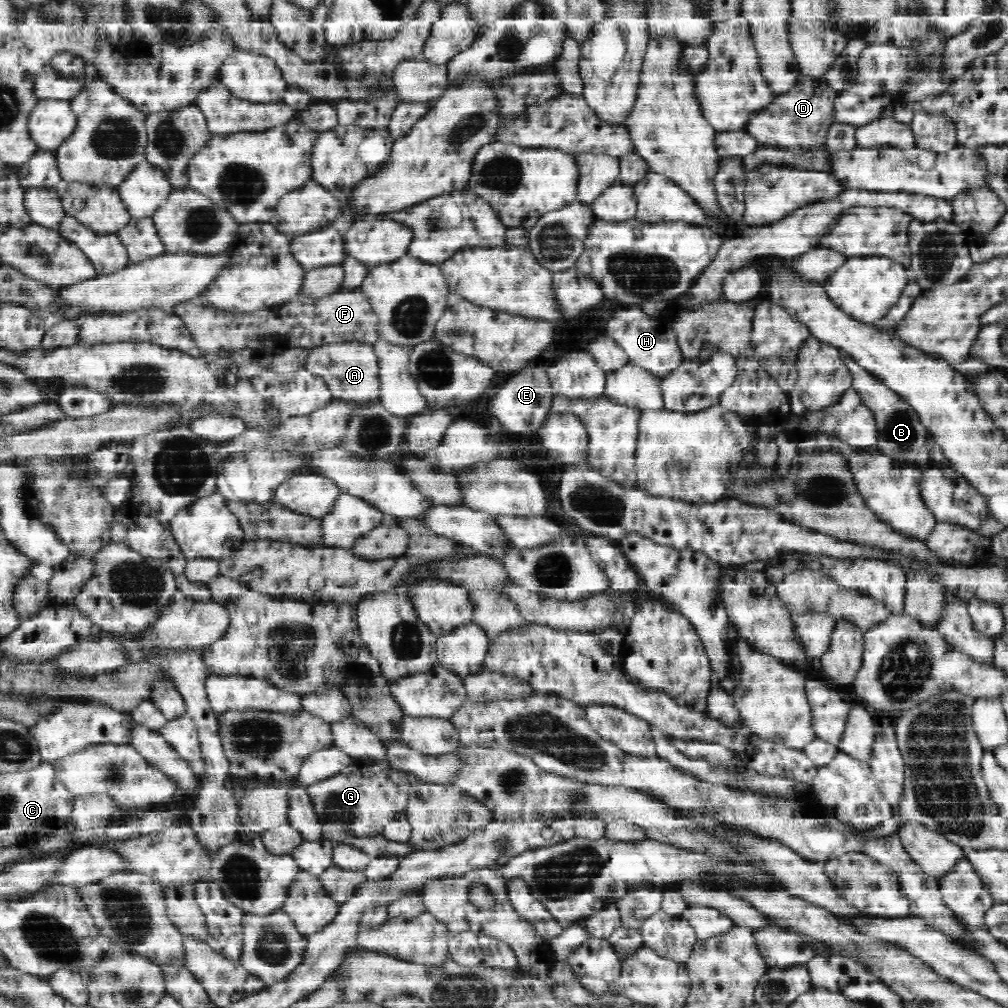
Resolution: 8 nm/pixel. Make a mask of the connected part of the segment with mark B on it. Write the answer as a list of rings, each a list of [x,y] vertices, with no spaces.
[[[844,353],[841,360],[850,369],[853,378],[852,389],[856,388],[856,392],[864,404],[872,411],[876,418],[876,426],[878,426],[878,448],[896,458],[896,460],[910,460],[922,466],[932,466],[932,462],[940,462],[940,458],[944,458],[940,446],[928,446],[928,436],[930,432],[926,430],[919,419],[919,414],[896,392],[886,385],[871,371],[868,371],[860,365],[850,354]]]

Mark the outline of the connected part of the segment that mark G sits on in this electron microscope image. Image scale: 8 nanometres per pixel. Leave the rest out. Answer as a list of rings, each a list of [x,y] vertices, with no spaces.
[[[358,759],[332,778],[326,778],[311,784],[307,789],[311,794],[312,801],[314,801],[315,813],[319,815],[319,821],[323,822],[321,838],[339,844],[342,843],[342,838],[346,835],[359,836],[360,838],[362,836],[368,838],[370,836],[383,836],[384,826],[390,820],[404,815],[410,797],[410,784],[406,780],[407,776],[403,774],[403,771],[392,768],[386,759],[382,762]]]

